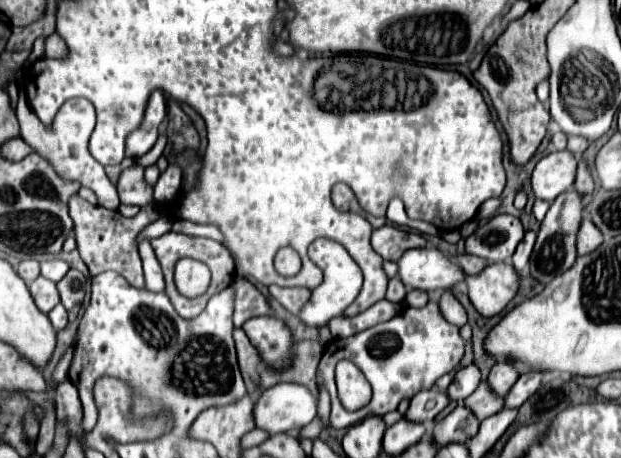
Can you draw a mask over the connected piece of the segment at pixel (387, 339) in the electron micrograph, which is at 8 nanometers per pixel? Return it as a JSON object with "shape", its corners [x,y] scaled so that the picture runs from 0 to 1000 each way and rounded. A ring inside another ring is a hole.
{"shape":[[[694,648],[684,670],[655,670],[633,697],[617,701],[578,731],[568,731],[565,740],[536,740],[533,749],[527,749],[510,801],[510,836],[523,841],[533,862],[533,932],[559,937],[594,906],[614,910],[626,897],[636,897],[649,871],[662,871],[675,849],[697,845],[710,819],[733,810],[746,775],[749,745],[739,731],[739,714],[726,710],[713,692],[704,648]],[[549,784],[568,788],[601,845],[597,880],[572,902],[556,897],[543,871],[539,797]]]}

